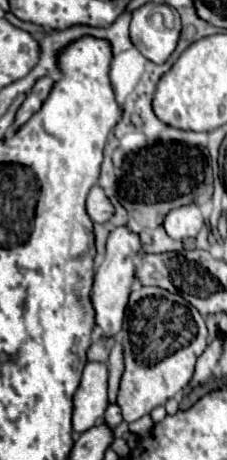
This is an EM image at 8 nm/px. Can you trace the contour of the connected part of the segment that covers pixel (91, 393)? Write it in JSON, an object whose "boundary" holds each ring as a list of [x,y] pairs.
{"boundary":[[[89,361],[83,369],[81,385],[73,395],[73,431],[83,433],[103,421],[107,401],[107,377],[105,363]]]}

